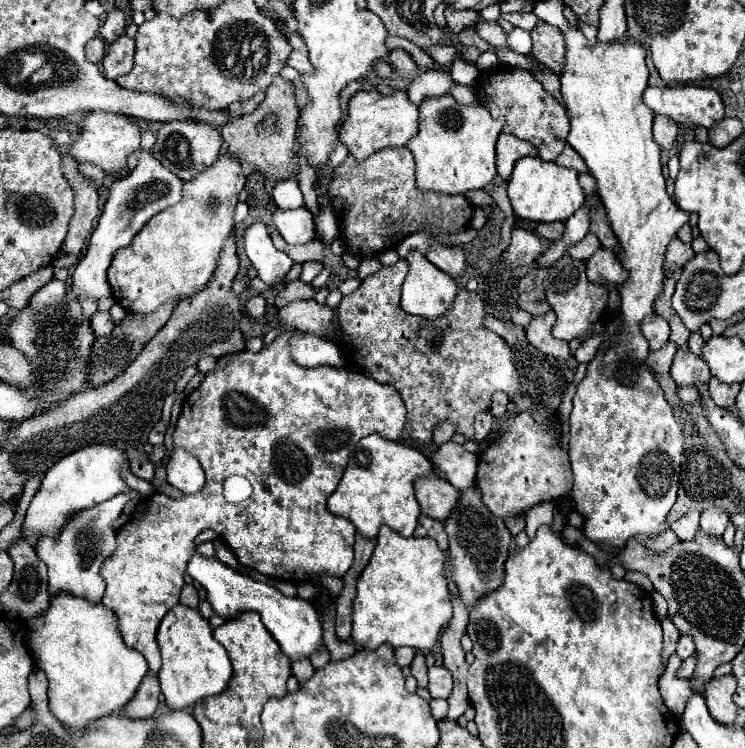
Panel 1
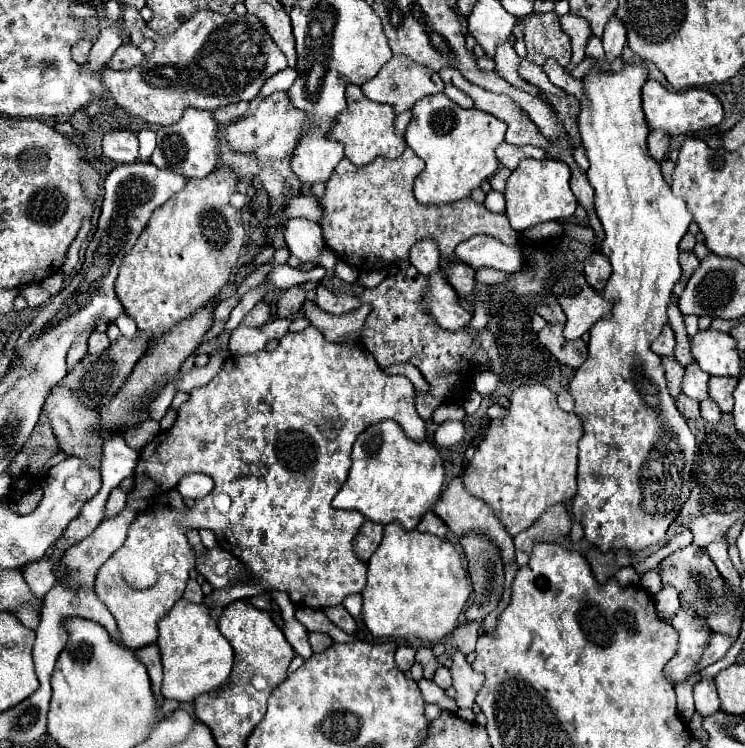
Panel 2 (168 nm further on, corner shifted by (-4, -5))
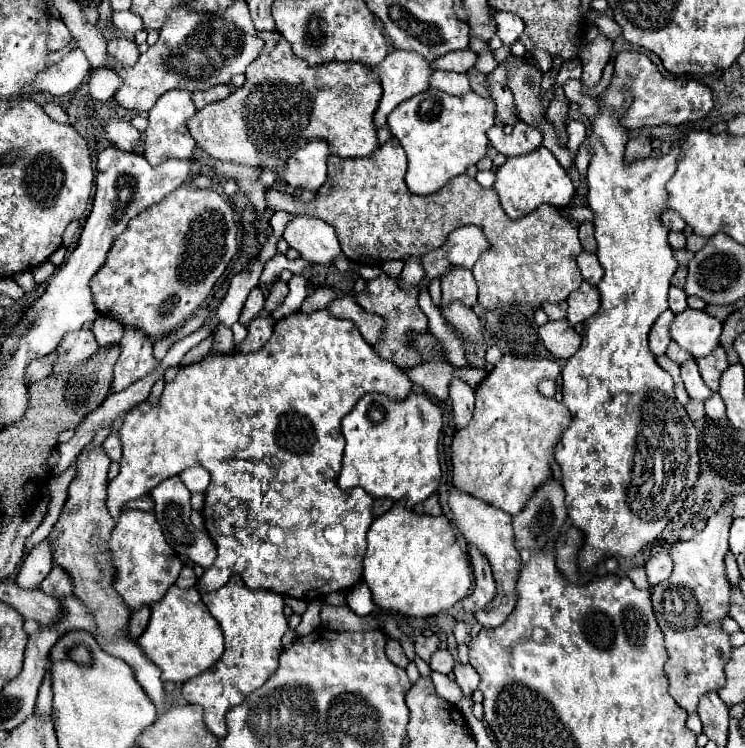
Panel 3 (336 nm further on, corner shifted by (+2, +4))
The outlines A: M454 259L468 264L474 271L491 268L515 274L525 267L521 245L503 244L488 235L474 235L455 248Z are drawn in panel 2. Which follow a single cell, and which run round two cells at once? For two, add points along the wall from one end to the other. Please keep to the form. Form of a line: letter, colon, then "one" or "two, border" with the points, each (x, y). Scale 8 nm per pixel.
A: one

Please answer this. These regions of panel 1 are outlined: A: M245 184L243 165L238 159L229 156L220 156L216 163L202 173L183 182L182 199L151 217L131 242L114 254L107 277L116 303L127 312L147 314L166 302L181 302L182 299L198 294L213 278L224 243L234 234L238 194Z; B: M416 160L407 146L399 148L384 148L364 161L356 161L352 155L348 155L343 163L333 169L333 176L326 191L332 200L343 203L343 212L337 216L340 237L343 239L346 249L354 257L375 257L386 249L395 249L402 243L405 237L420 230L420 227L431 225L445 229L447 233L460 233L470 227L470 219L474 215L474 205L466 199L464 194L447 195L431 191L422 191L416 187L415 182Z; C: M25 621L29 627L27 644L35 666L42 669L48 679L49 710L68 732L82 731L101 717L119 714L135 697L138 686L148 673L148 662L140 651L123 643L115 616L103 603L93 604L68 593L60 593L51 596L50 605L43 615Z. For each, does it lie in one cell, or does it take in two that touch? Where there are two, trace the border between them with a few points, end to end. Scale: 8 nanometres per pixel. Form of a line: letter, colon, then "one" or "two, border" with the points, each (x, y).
A: one
B: one
C: one

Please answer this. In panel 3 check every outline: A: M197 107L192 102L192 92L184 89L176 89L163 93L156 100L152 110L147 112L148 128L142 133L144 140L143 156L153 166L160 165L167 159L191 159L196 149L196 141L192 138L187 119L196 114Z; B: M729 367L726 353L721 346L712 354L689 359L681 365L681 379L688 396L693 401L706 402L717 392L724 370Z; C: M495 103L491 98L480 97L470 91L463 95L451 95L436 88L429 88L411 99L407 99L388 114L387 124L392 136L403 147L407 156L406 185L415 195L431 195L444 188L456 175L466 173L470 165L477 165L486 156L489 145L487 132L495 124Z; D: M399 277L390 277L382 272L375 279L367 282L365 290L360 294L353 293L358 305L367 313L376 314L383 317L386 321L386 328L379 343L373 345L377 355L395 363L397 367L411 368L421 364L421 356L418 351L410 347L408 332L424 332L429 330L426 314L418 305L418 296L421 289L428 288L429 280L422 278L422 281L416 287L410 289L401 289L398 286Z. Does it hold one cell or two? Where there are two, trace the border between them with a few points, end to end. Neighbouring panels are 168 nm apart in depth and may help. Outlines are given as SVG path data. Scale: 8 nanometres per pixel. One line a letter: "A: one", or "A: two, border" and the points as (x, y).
A: one
B: two, border (695, 359), (701, 379), (712, 392)
C: one
D: one

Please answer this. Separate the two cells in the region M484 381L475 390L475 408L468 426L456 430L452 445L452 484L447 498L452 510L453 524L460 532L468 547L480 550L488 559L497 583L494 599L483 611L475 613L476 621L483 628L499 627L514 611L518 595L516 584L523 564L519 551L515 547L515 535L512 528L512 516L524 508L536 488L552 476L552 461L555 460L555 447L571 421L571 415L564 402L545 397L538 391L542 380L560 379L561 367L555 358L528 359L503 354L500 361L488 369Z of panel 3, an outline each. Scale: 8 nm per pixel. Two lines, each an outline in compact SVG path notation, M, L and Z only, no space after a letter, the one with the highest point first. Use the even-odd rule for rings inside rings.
M503 354L500 361L488 369L484 381L475 390L475 408L468 426L456 430L452 445L452 484L460 491L516 515L524 508L536 488L552 476L552 461L555 460L555 447L571 421L571 415L564 402L545 397L538 391L542 380L560 379L561 367L555 358L528 359Z
M456 486L450 489L447 502L452 510L452 522L456 531L463 535L468 547L479 549L480 553L488 559L497 583L494 599L485 607L485 610L475 613L475 619L483 628L499 627L508 619L518 602L516 584L523 567L519 551L515 547L512 516L502 509L497 509L481 499L468 495L465 491L460 491Z

